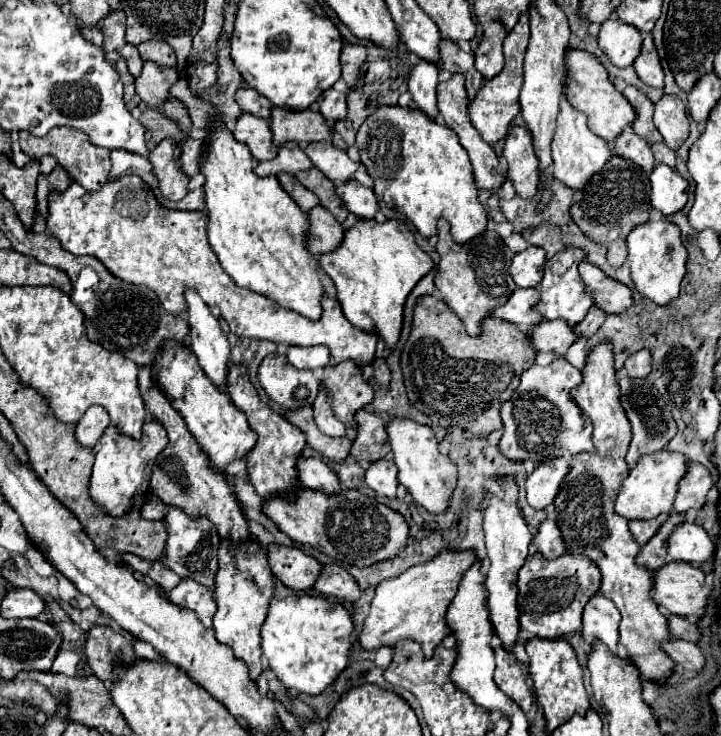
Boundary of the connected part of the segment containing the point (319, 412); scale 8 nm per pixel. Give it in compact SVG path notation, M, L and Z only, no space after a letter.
M320 389L320 395L316 397L314 401L314 421L318 425L318 429L330 437L340 437L340 435L346 435L346 427L344 423L340 423L336 417L334 417L334 411L332 411L332 403L330 403L330 391L328 389Z

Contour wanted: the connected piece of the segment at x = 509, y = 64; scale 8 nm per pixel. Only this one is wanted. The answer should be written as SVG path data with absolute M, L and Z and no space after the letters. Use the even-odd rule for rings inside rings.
M524 13L524 15L520 15L518 23L514 25L514 29L504 39L504 57L506 57L504 69L496 77L484 81L476 99L470 103L472 125L478 129L482 139L490 145L494 145L498 139L508 135L508 127L510 127L512 119L520 113L518 95L520 95L522 79L524 79L522 77L524 75L522 73L522 63L524 63L524 51L528 47L528 39L530 39L530 23L528 23L528 13Z

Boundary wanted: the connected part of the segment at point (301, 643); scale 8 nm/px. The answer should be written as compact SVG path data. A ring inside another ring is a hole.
M290 595L270 607L270 613L262 625L262 655L270 661L270 669L276 671L284 687L296 689L298 693L306 695L320 695L348 667L352 629L352 617L342 603L330 601L320 595Z

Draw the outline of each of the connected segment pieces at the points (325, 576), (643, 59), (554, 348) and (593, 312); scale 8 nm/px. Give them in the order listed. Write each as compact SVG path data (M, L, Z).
M336 563L322 567L322 573L314 583L314 591L320 595L344 599L344 601L356 601L360 597L360 589L354 577Z
M652 33L644 35L642 51L640 51L638 59L634 61L634 69L636 69L638 77L644 83L648 83L650 87L664 87L664 69L660 65L660 57L658 57L658 51L652 41Z
M564 319L558 321L542 321L534 327L528 337L534 341L534 347L544 353L552 353L556 357L564 357L566 351L574 341L578 341L578 335L574 333L574 327L570 323L564 323Z
M590 307L590 311L588 311L588 315L584 317L584 321L580 321L578 325L576 325L576 331L580 333L580 337L592 337L598 329L600 329L600 325L606 321L606 313L600 313L598 311L598 307Z

